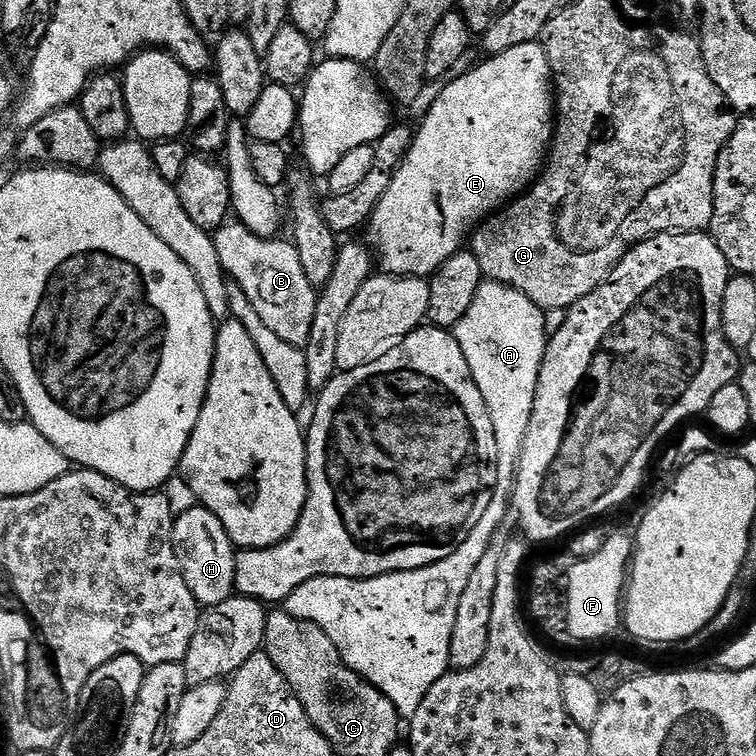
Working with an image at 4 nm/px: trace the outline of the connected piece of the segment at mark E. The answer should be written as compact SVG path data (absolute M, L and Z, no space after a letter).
M533 42L514 46L496 56L488 56L485 61L485 64L470 69L465 76L460 76L457 80L449 79L443 85L445 88L437 94L432 109L424 116L424 125L420 129L418 127L415 129L410 150L405 154L400 167L392 175L390 186L386 190L386 194L382 194L382 202L378 202L376 212L372 215L370 244L374 249L374 256L379 267L381 264L384 267L381 269L389 276L428 278L439 272L457 252L465 247L470 233L477 225L487 220L497 210L503 209L509 202L517 199L537 179L538 173L545 167L546 157L549 155L550 145L554 139L554 85L552 74L548 71L548 55L544 53L543 43Z

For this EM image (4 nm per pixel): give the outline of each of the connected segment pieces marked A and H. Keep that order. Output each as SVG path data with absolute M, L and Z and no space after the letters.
M484 282L481 283L470 310L466 310L463 318L456 323L456 341L460 343L460 349L470 366L470 374L478 390L482 390L482 398L488 407L488 417L494 426L494 442L498 442L498 478L490 506L486 506L486 514L482 514L482 522L474 526L474 530L466 538L463 546L456 551L455 556L448 556L445 560L439 560L425 568L391 572L369 580L341 576L310 578L310 582L302 582L302 586L298 586L298 590L294 590L294 594L290 594L286 601L286 610L291 616L314 622L322 626L326 634L330 634L330 642L338 646L346 666L350 666L350 670L360 673L374 687L382 690L382 694L386 694L386 698L394 702L401 717L411 718L414 710L422 706L422 698L426 698L430 686L434 686L434 682L438 682L438 678L442 678L444 673L449 671L450 638L454 634L458 598L462 598L462 590L466 590L466 582L474 566L478 566L478 562L482 562L482 558L490 550L488 539L495 534L496 527L507 516L509 519L516 467L520 462L522 446L530 426L538 374L550 339L549 329L544 329L544 316L542 309L517 288L509 288L507 284Z
M203 506L188 508L175 517L172 526L172 541L186 586L194 594L197 604L211 606L226 602L236 592L234 570L236 569L237 549L222 522L210 509Z

